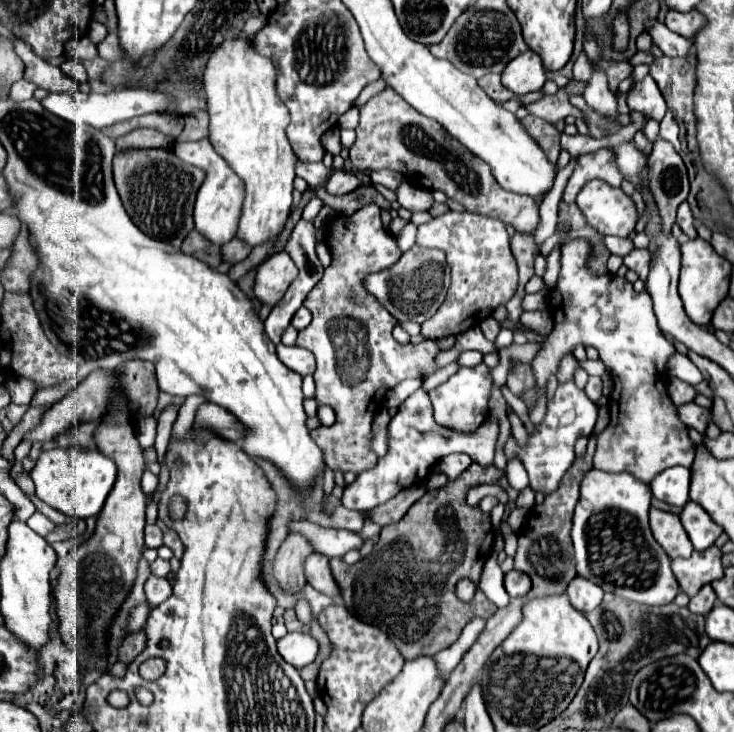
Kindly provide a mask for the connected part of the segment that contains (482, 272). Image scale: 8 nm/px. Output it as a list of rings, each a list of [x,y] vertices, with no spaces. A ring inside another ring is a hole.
[[[450,210],[417,226],[417,244],[423,248],[439,248],[447,256],[451,268],[451,286],[443,306],[433,318],[421,324],[421,334],[431,340],[457,336],[483,322],[491,312],[511,300],[517,288],[517,264],[509,248],[505,224],[483,214]]]

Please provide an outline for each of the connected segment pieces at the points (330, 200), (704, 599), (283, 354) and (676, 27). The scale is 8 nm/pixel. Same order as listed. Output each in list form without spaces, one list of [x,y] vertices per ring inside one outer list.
[[[367,186],[367,188],[357,188],[345,196],[331,196],[327,194],[323,188],[317,192],[317,196],[323,200],[323,204],[331,206],[333,210],[337,210],[339,214],[343,216],[351,216],[355,214],[355,210],[361,210],[365,204],[377,204],[377,206],[385,206],[389,208],[389,202],[373,188],[373,186]]]
[[[707,584],[707,586],[703,586],[703,588],[691,598],[691,602],[689,602],[687,608],[689,608],[693,614],[703,614],[703,616],[707,616],[715,604],[717,604],[717,596],[715,596],[713,588]]]
[[[279,344],[277,346],[277,356],[287,368],[291,368],[293,372],[297,372],[301,376],[307,376],[307,374],[315,372],[315,356],[305,348]]]
[[[669,10],[665,16],[665,26],[685,38],[693,38],[695,32],[705,24],[705,16],[697,10],[691,12],[673,12]]]

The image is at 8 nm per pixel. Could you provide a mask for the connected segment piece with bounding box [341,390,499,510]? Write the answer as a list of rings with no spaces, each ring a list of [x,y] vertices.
[[[417,390],[399,406],[397,414],[389,422],[389,452],[383,458],[379,458],[371,470],[365,470],[363,474],[359,474],[355,482],[345,488],[341,502],[345,508],[351,508],[351,510],[371,510],[379,504],[385,504],[387,500],[397,496],[401,490],[413,486],[417,478],[425,480],[431,468],[449,454],[463,452],[471,456],[475,464],[483,468],[491,468],[497,434],[499,434],[499,426],[497,426],[497,420],[491,416],[471,434],[463,434],[447,426],[439,426],[433,418],[431,400],[427,392]]]

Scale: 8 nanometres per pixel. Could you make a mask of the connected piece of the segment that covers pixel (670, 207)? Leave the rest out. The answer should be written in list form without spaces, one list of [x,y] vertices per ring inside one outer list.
[[[657,138],[653,142],[653,150],[649,154],[649,184],[651,194],[659,206],[663,230],[671,232],[675,212],[679,204],[687,200],[689,180],[681,156],[667,140]]]

